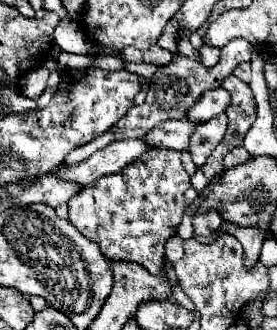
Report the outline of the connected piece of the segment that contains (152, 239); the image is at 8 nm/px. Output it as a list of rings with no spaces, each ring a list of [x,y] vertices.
[[[153,148],[141,160],[129,164],[119,174],[99,178],[93,186],[83,188],[69,200],[69,220],[89,240],[97,242],[107,260],[127,260],[145,266],[151,274],[159,274],[165,264],[165,242],[175,236],[185,212],[185,190],[191,186],[189,174],[181,164],[177,150]]]

